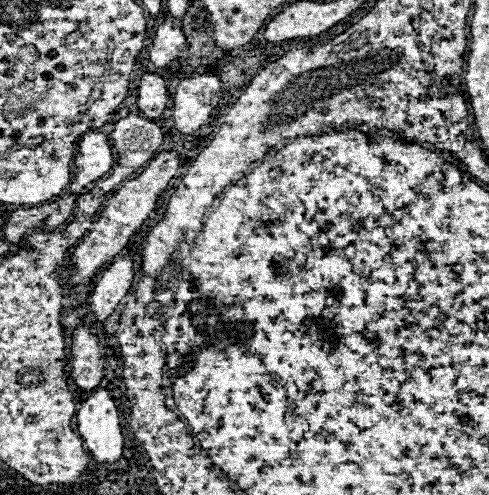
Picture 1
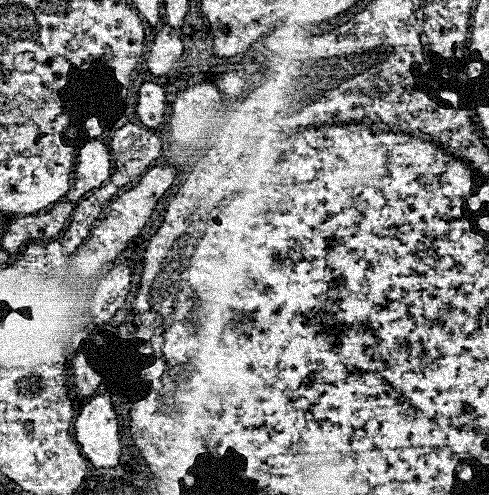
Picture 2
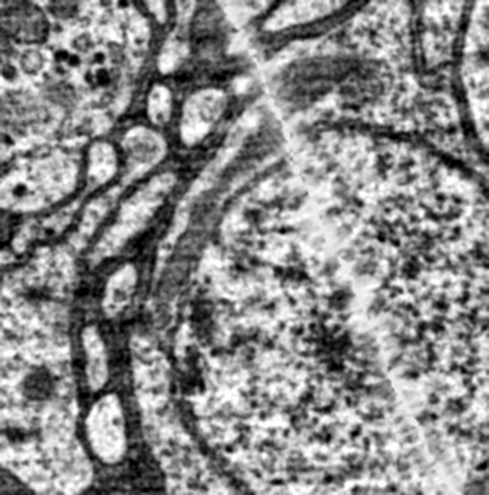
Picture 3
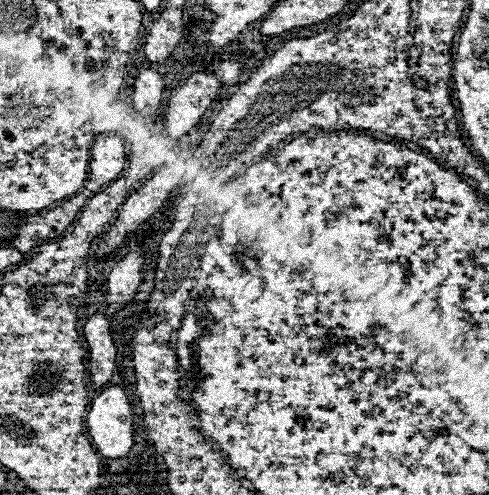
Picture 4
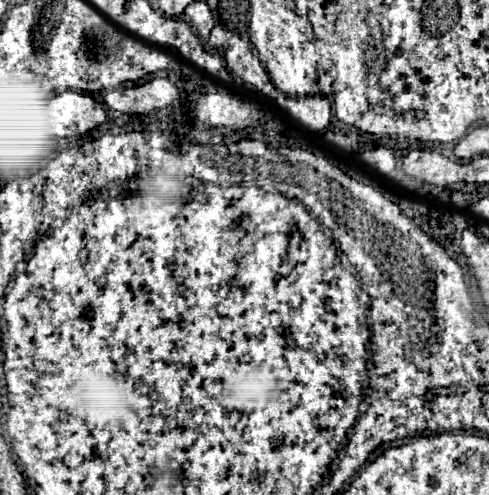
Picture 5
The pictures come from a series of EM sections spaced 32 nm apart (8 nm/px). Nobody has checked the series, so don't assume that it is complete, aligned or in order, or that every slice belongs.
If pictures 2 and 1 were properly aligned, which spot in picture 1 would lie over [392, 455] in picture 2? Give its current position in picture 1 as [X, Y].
[389, 464]

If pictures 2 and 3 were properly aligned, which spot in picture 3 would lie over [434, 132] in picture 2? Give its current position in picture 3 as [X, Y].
[427, 132]

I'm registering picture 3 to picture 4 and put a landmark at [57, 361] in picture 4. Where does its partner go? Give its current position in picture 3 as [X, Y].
[54, 364]

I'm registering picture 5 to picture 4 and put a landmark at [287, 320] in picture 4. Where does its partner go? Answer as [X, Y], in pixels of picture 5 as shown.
[189, 279]

